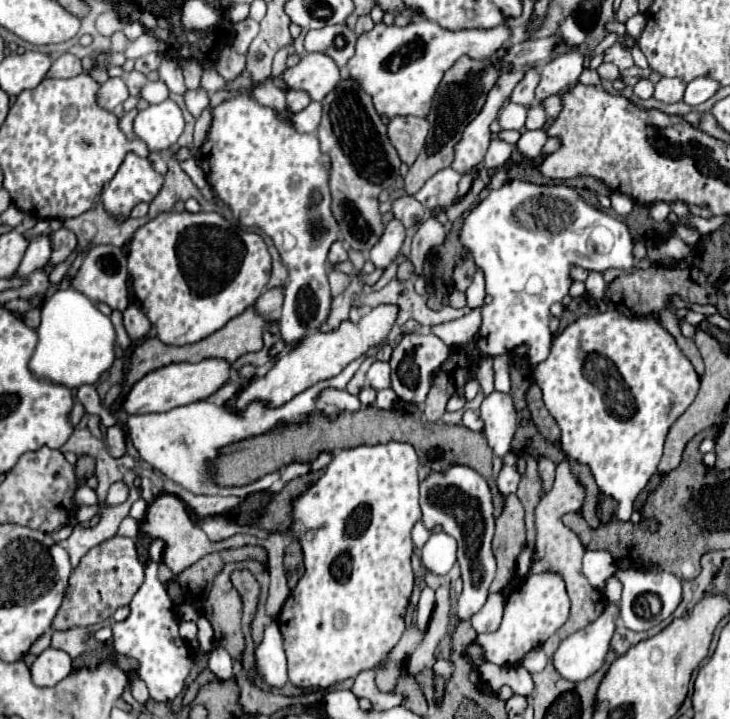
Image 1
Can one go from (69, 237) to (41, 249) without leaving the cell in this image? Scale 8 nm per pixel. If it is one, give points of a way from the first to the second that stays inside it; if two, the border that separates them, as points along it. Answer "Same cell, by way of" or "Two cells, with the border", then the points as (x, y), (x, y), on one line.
Two cells, with the border (43, 269), (47, 265), (47, 262), (50, 260), (52, 254), (52, 240), (50, 235)

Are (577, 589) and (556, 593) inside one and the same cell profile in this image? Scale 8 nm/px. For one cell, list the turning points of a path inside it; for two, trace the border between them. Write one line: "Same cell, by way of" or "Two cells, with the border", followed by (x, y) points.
Two cells, with the border (530, 572), (541, 573), (551, 570), (559, 574), (565, 581), (570, 600)

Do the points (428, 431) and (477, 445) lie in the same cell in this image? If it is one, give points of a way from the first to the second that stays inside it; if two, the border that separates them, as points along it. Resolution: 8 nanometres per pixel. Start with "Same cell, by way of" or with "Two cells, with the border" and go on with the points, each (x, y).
Same cell, by way of (452, 443)

